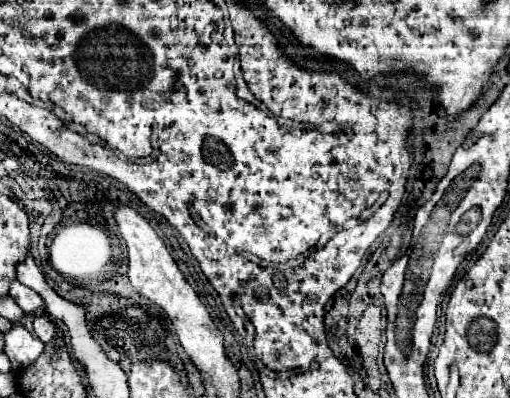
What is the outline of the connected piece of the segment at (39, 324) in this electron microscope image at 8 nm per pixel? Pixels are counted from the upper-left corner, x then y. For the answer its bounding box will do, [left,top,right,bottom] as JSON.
[34,316,54,344]

